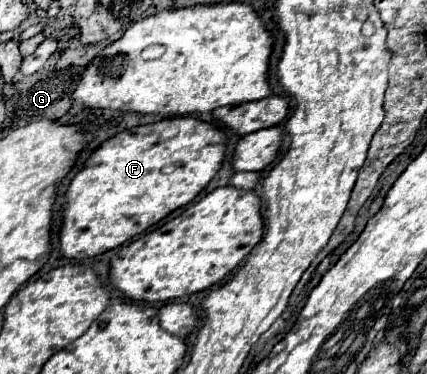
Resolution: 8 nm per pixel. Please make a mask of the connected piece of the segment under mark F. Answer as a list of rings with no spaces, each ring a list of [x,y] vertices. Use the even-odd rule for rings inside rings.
[[[164,118],[154,124],[128,128],[102,142],[92,154],[88,154],[84,168],[74,174],[64,194],[62,224],[58,234],[60,254],[72,260],[98,256],[144,232],[146,228],[168,216],[172,210],[188,204],[218,172],[224,158],[224,146],[226,136],[216,126],[196,118]],[[174,124],[176,134],[166,136],[166,130]]]

